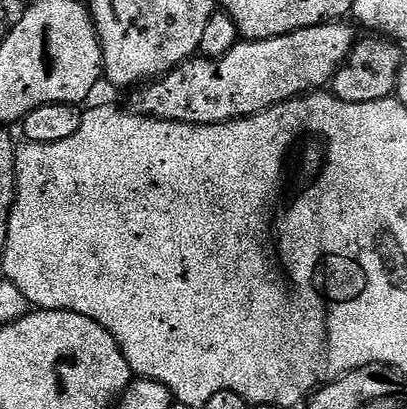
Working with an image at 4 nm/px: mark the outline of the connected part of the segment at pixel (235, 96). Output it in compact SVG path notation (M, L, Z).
M345 22L316 24L270 40L238 42L228 54L217 60L190 58L148 86L138 87L132 93L131 108L138 116L154 116L156 120L174 120L188 124L222 124L228 120L244 120L246 116L266 112L268 108L281 104L284 100L294 100L297 96L324 89L339 71L343 61L349 57L354 43L355 35Z

